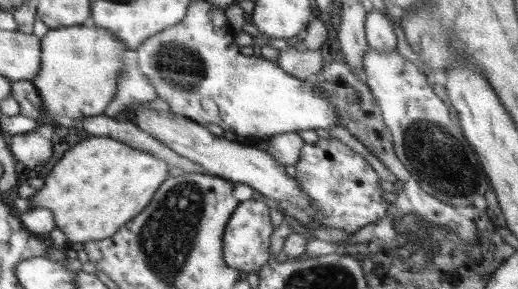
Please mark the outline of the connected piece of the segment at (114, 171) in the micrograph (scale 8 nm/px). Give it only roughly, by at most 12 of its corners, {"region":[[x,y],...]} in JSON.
{"region":[[86,137],[28,200],[71,242],[137,216],[169,164]]}

